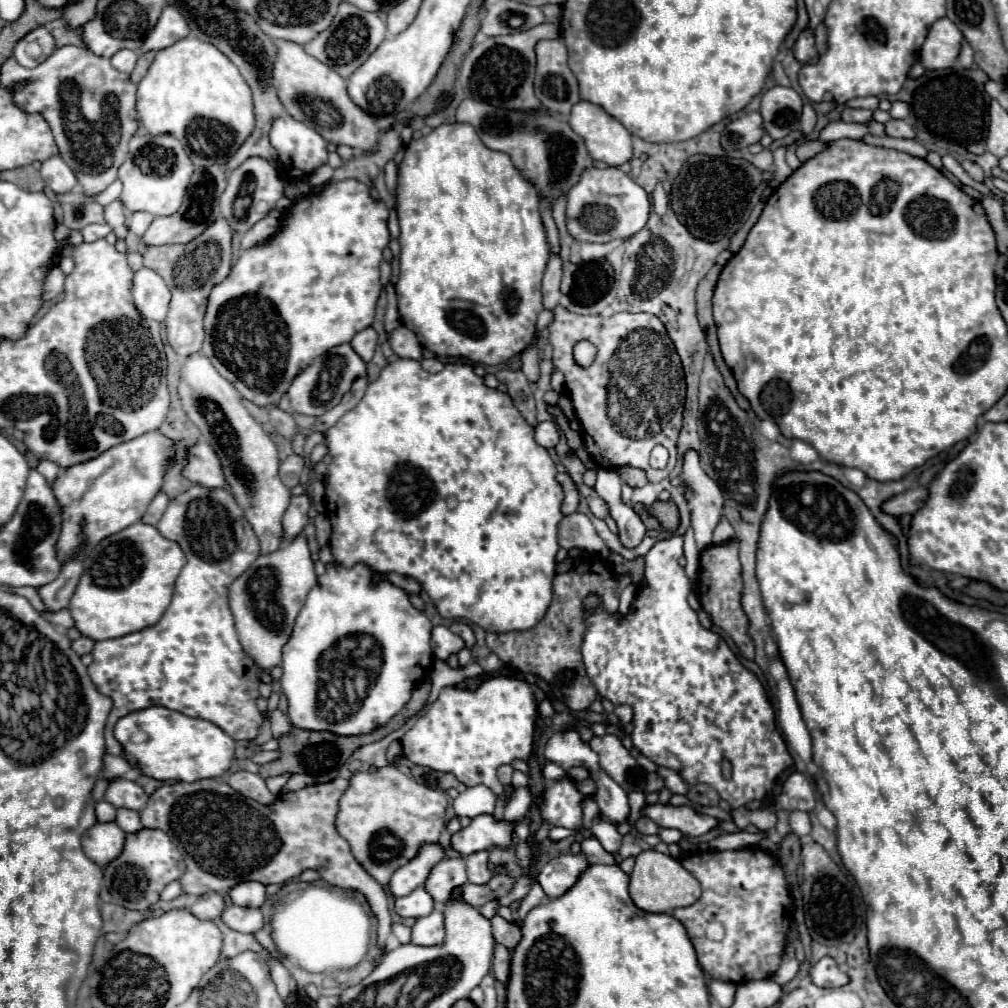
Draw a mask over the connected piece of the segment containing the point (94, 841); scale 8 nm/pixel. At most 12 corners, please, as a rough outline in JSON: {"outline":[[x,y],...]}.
{"outline":[[97,822],[81,838],[85,854],[105,868],[123,852],[125,832]]}

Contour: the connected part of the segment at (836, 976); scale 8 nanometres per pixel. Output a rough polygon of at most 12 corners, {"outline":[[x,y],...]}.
{"outline":[[821,958],[811,970],[811,980],[821,988],[849,984],[833,958]]}

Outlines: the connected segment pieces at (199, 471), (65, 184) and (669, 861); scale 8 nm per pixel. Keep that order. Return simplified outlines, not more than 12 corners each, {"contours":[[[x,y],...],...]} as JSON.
{"contours":[[[207,442],[191,448],[183,474],[207,488],[227,488],[219,456]],[[61,156],[41,164],[41,176],[53,192],[71,192],[75,174]],[[671,856],[635,858],[631,900],[643,912],[691,906],[701,884]]]}

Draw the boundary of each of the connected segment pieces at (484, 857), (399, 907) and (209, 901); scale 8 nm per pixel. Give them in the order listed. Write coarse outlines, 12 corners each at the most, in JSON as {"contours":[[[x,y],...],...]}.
{"contours":[[[487,850],[467,856],[471,884],[487,884],[493,872]],[[423,886],[397,898],[399,916],[421,918],[435,904]],[[217,892],[203,894],[189,910],[201,920],[215,920],[227,908]]]}

